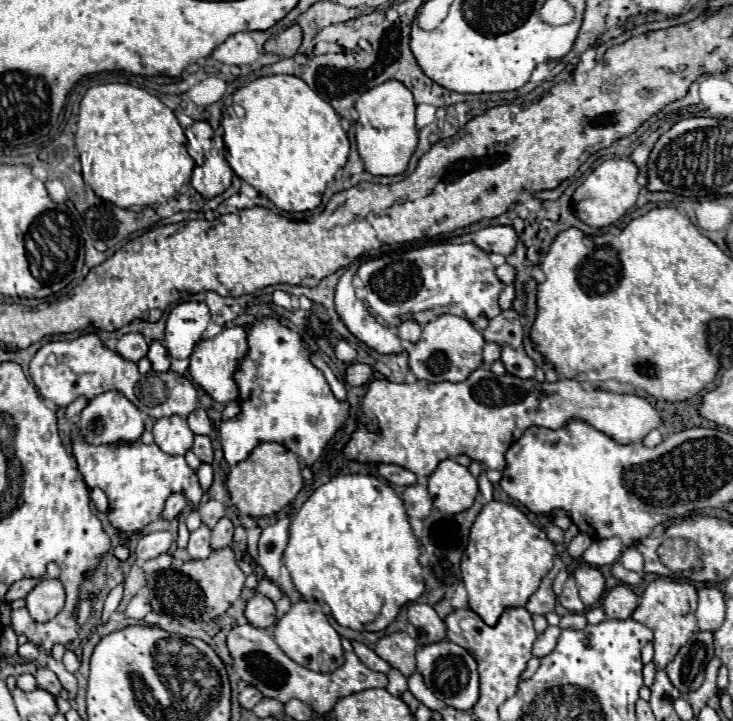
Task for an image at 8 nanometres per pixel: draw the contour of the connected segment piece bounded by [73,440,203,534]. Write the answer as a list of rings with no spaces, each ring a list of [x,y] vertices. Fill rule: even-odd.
[[[87,442],[73,444],[77,468],[89,488],[101,488],[109,498],[109,522],[121,532],[133,532],[149,522],[155,522],[163,502],[173,494],[181,492],[187,498],[187,506],[197,506],[203,490],[197,482],[195,470],[185,462],[185,456],[165,454],[157,444],[123,442],[91,446]],[[153,498],[153,500],[151,500]]]

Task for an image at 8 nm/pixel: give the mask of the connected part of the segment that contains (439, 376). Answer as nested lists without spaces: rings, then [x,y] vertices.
[[[443,314],[423,326],[421,340],[413,344],[413,350],[409,352],[409,368],[419,380],[461,382],[483,364],[481,360],[483,344],[485,340],[481,332],[473,328],[471,322],[453,314]]]

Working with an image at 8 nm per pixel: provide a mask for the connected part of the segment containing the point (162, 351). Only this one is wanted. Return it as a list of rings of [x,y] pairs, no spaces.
[[[153,340],[149,344],[147,358],[151,360],[155,372],[167,372],[169,370],[169,354],[167,354],[167,348],[159,340]]]

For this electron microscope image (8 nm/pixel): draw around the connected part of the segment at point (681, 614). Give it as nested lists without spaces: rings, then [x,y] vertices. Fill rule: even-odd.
[[[657,578],[645,588],[639,600],[639,606],[631,618],[653,630],[653,636],[655,636],[653,638],[653,648],[655,648],[653,664],[657,670],[663,670],[675,658],[679,648],[689,640],[689,636],[693,636],[693,632],[697,630],[695,608],[697,608],[697,590],[689,582]]]

